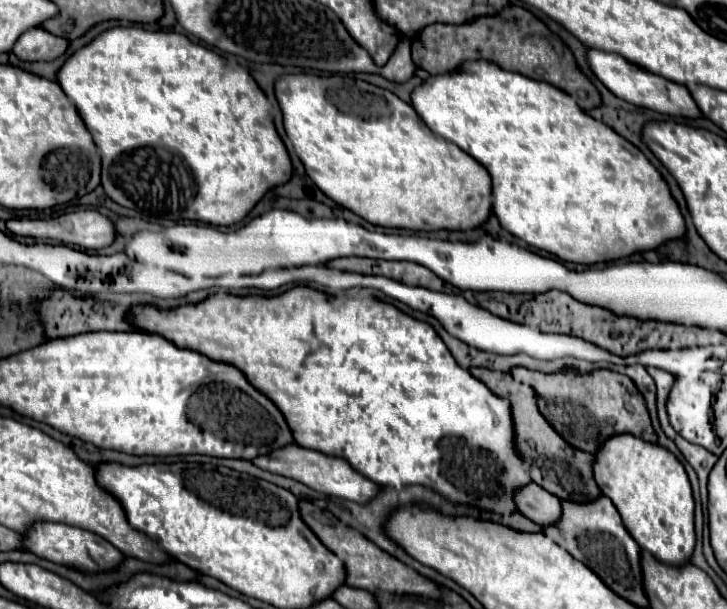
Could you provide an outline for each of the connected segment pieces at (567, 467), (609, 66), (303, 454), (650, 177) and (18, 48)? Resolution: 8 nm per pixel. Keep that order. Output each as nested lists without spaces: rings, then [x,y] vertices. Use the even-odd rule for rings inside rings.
[[[471,367],[469,373],[473,377],[477,377],[479,381],[483,381],[497,397],[509,401],[513,431],[515,431],[515,437],[513,437],[515,451],[523,459],[533,483],[541,485],[543,489],[547,489],[549,493],[553,493],[559,499],[591,501],[595,497],[599,497],[601,491],[593,479],[593,455],[571,447],[569,443],[563,441],[561,435],[557,435],[553,431],[553,427],[539,413],[537,403],[535,403],[535,391],[531,391],[531,387],[513,381],[513,377],[509,373],[491,371],[485,367]]]
[[[591,49],[589,51],[589,65],[593,69],[593,73],[601,79],[601,83],[615,93],[617,97],[639,105],[639,107],[647,107],[653,109],[657,113],[663,115],[673,115],[673,117],[687,117],[687,119],[699,119],[699,107],[695,103],[695,99],[691,97],[689,89],[685,85],[667,81],[655,73],[645,71],[643,67],[637,67],[633,63],[629,63],[627,59],[623,59],[617,53],[603,53],[599,49]]]
[[[289,443],[287,447],[281,447],[279,451],[271,451],[271,455],[259,455],[259,457],[251,459],[251,463],[257,465],[259,469],[301,481],[319,493],[351,499],[355,503],[367,503],[379,491],[379,487],[375,483],[371,483],[367,477],[359,475],[359,471],[355,471],[345,459],[323,455],[323,453],[313,451],[313,449],[303,449],[295,443]]]
[[[479,61],[479,63],[467,63],[467,67],[463,67],[463,71],[453,71],[451,75],[429,77],[421,87],[417,87],[413,91],[411,99],[413,99],[415,111],[423,117],[423,121],[429,125],[431,131],[439,133],[445,139],[451,139],[465,153],[469,153],[481,165],[487,167],[487,171],[491,173],[491,179],[493,179],[493,213],[497,215],[503,229],[507,229],[515,237],[523,239],[525,243],[537,247],[541,251],[547,251],[551,255],[557,255],[561,261],[593,265],[593,263],[605,263],[605,261],[629,257],[629,255],[641,253],[641,251],[651,251],[671,239],[685,239],[687,229],[685,229],[685,221],[679,211],[679,205],[673,199],[667,181],[661,177],[661,173],[657,173],[657,169],[651,165],[647,155],[643,151],[639,151],[635,145],[631,145],[625,137],[615,133],[611,127],[593,119],[591,115],[587,115],[577,105],[577,101],[571,99],[571,95],[563,93],[561,89],[557,89],[545,81],[533,81],[533,79],[523,77],[519,73],[503,71],[503,69],[495,67],[493,63]]]
[[[31,29],[19,37],[13,51],[21,61],[53,61],[61,57],[67,47],[67,39],[51,35],[45,29]]]

